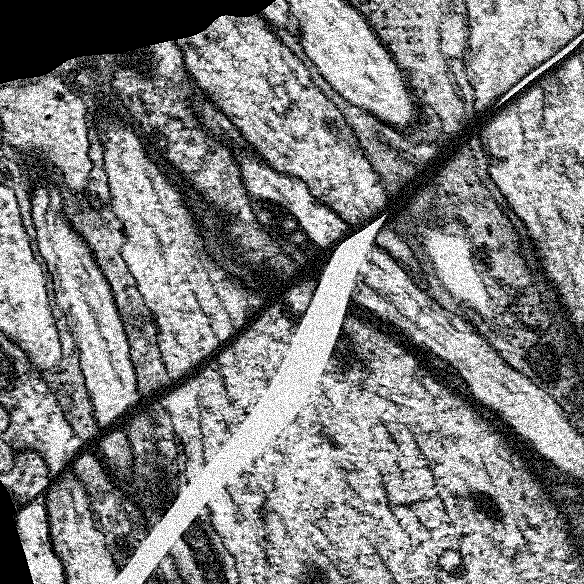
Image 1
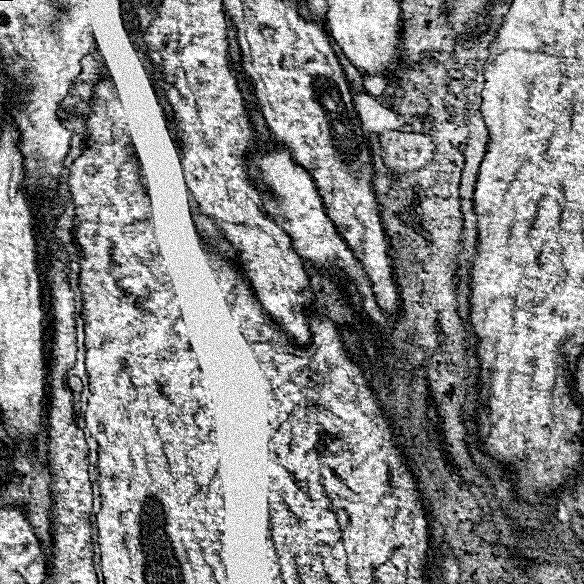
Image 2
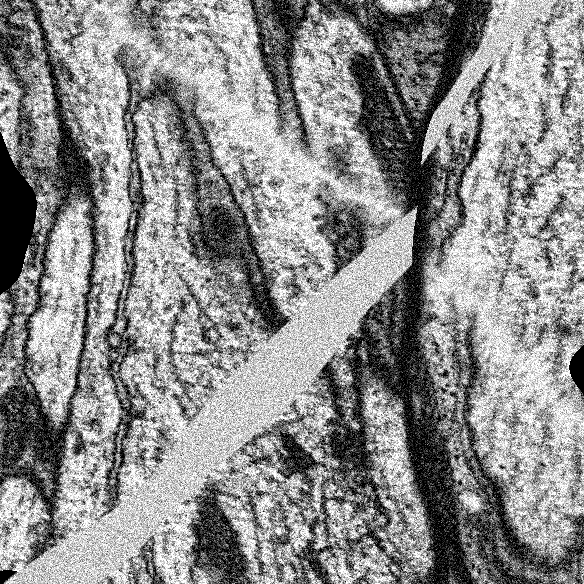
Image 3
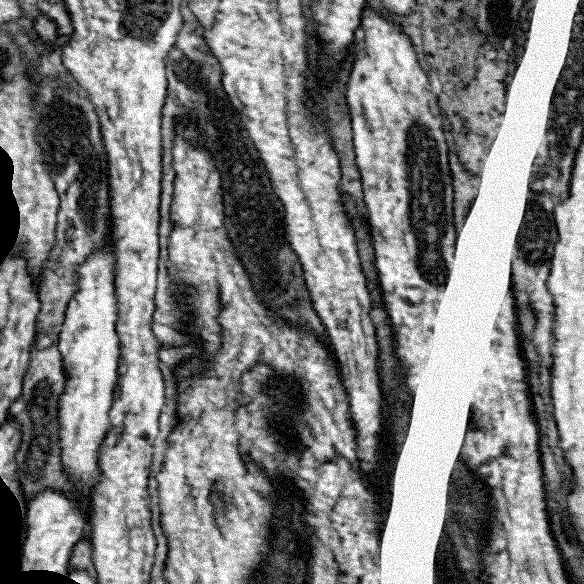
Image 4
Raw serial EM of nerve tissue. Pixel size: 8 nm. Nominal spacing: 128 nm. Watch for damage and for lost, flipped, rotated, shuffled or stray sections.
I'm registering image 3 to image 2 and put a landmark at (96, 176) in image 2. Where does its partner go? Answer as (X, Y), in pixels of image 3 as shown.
(154, 126)

